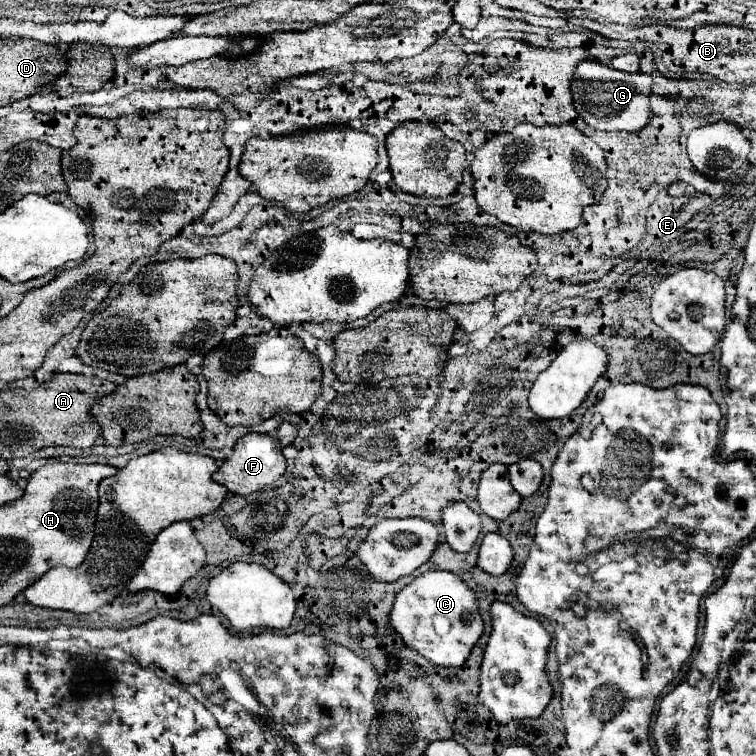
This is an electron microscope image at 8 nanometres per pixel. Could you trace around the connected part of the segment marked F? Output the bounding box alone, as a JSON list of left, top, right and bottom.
[214,433,286,495]

